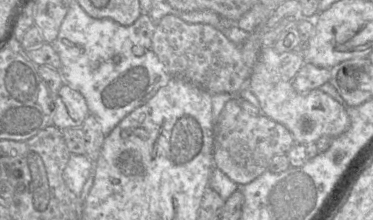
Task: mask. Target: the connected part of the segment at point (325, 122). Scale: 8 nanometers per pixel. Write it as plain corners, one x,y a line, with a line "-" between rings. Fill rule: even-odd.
265,46
249,78
249,88
260,103
261,113
286,127
295,142
302,145
316,142
322,136
337,137
346,132
350,127
350,118
343,106
319,88
298,93
291,81
283,79
281,62
282,56
274,47

